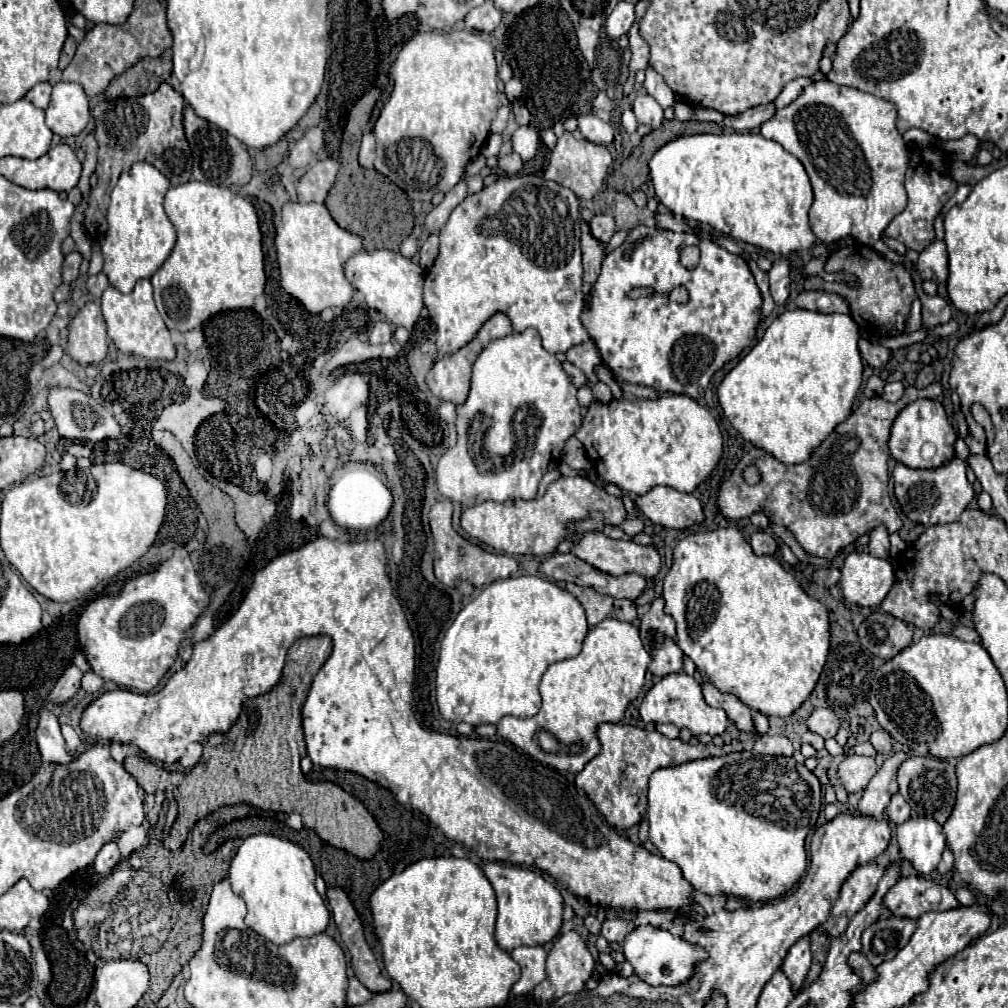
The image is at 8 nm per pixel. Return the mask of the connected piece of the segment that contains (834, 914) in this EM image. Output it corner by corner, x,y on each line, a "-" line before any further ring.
863,864
863,866
857,866
847,876
847,880
839,890
839,898
831,908
827,922
823,924
823,930
831,938
837,938
841,932
845,932
851,916
857,914
871,900
885,872
887,872
887,866

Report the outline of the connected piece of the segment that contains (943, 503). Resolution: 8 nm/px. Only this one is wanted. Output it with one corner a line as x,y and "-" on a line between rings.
951,458
939,468
909,468
905,464
897,464
893,470
895,496
903,512
907,514
907,518
923,526
959,520
961,512
975,496
973,486
967,482
965,470
967,470
967,464
961,458

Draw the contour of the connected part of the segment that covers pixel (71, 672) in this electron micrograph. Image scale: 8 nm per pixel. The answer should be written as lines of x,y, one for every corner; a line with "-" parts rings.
71,664
71,666
61,674
61,678
55,682
55,686
53,686
51,694
49,694
51,702
63,704
63,702
67,702
71,696
75,696
75,692
79,690
81,676
83,676
83,672
81,672
75,664

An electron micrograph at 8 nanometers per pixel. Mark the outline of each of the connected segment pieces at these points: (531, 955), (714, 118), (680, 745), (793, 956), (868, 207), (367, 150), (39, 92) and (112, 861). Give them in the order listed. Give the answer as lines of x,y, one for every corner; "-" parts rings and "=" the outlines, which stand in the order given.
519,946
511,952
511,956
521,966
521,978
511,990
515,996
531,992
541,980
545,980
547,952
543,946
=
699,108
699,112
695,114
697,120
707,120
707,122
715,122
715,124
723,124
723,114
717,112
717,110
709,110
709,108
=
623,723
601,724
597,728
597,738
601,744
601,752
577,774
575,782
579,788
585,790
585,794
591,798
595,808
605,816
605,820
617,830
625,830
641,822
641,816
647,810
647,782
657,768
679,766
691,760
723,754
723,750
713,742
687,744
681,740
670,740
657,730
647,731
=
805,936
791,946
791,950
785,956
785,962
781,966
785,976
789,976
789,984
793,984
795,994
803,988
809,966
811,966
811,950
809,950
809,938
=
823,78
809,84
797,100
777,110
771,120
761,124
761,136
779,142
805,166
815,194
813,206
809,210
809,226
821,242
831,244
851,236
863,244
873,246
877,240
881,240
881,234
887,228
889,220
893,220
897,212
905,210
905,172
909,168
909,148
899,134
895,120
897,108
893,102
881,100
857,88
837,86
831,80
=
365,130
359,150
359,164
363,168
373,168
373,162
375,162
375,136
371,130
=
49,82
35,84
35,86
25,94
25,98
27,98
29,102
33,102
37,108
47,108
49,98
51,98
51,84
49,84
=
109,842
109,844
105,844
105,846
99,850
99,854
97,854
95,862
93,862
93,870
95,870
99,876
107,876
119,862
121,862
121,854
119,854
117,844
115,844
115,842

